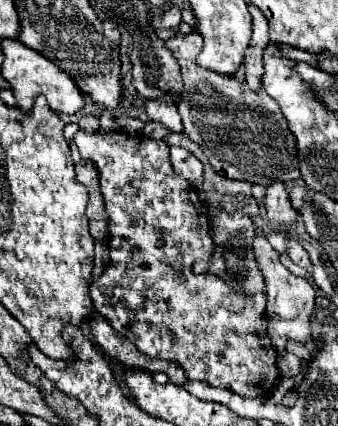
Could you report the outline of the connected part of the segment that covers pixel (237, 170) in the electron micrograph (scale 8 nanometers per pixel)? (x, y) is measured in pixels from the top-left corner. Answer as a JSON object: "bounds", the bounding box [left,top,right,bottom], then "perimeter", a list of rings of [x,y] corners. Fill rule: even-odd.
{"bounds":[166,35,300,187],"perimeter":[[[174,35],[166,41],[166,47],[172,51],[176,57],[180,71],[182,71],[182,81],[184,81],[184,91],[178,103],[178,109],[182,113],[182,125],[184,133],[200,145],[204,155],[208,157],[210,165],[218,175],[226,175],[226,179],[240,179],[240,181],[250,181],[254,185],[264,185],[268,187],[274,181],[282,183],[292,183],[298,181],[300,171],[298,171],[298,149],[296,149],[296,139],[292,131],[288,129],[288,123],[274,99],[266,95],[266,91],[252,91],[246,81],[238,81],[234,75],[218,75],[216,71],[204,69],[196,63],[198,51],[200,51],[200,35]]]}

